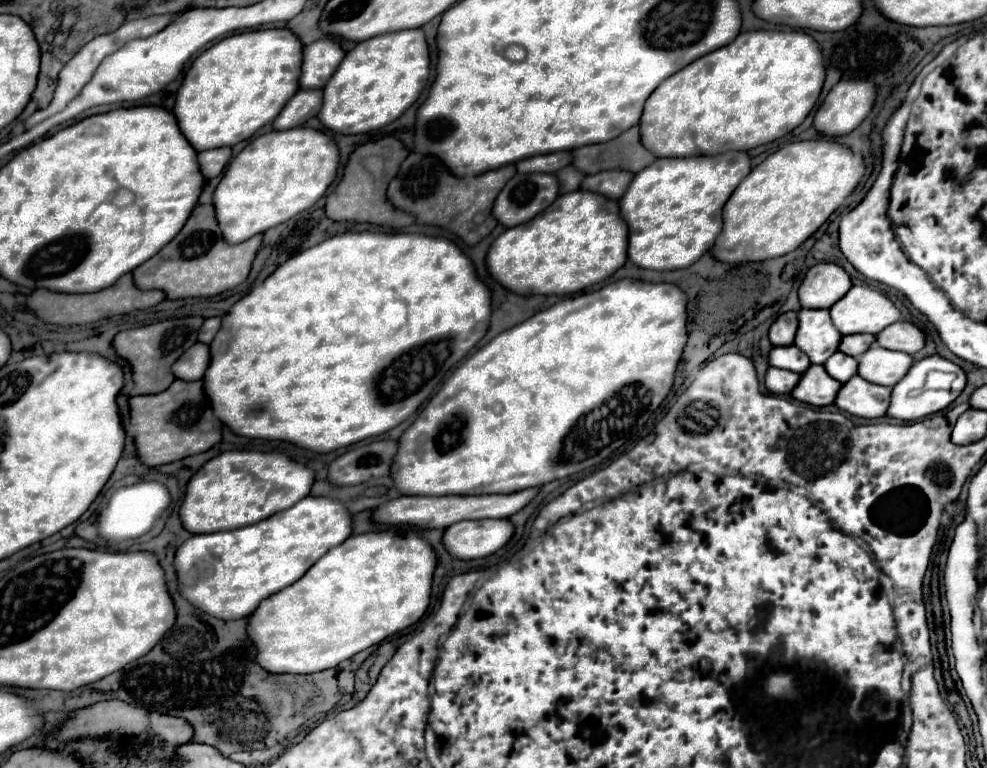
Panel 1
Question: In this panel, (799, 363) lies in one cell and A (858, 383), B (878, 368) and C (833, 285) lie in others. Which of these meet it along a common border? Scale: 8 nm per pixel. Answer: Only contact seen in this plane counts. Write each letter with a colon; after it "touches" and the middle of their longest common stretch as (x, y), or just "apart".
A: apart
B: apart
C: apart

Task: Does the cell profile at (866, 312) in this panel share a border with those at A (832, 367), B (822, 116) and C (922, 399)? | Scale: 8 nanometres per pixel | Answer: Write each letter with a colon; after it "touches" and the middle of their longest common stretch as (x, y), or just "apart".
A: apart
B: apart
C: apart

